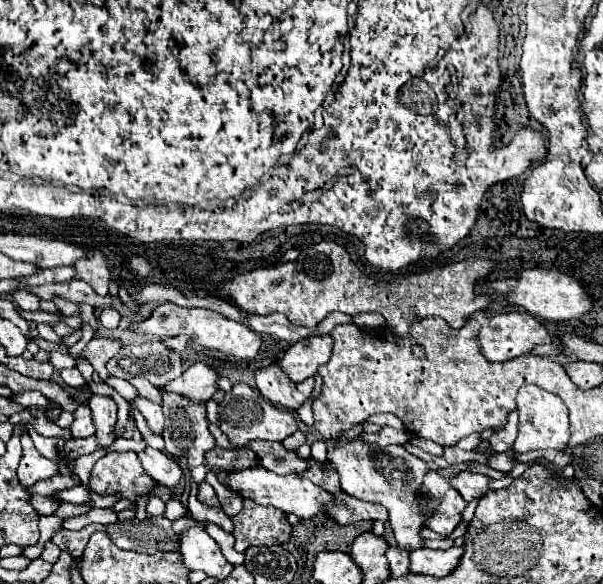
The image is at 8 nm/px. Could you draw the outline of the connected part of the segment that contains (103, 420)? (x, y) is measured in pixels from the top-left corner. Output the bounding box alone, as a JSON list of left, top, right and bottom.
[88,395,116,449]

